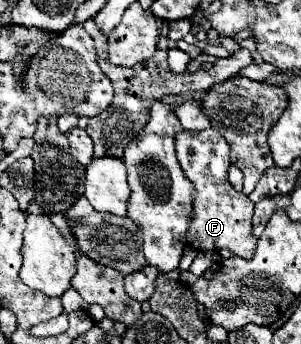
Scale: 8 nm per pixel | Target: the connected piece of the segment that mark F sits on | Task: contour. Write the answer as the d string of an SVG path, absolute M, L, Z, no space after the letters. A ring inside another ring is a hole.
M212 127L202 131L180 131L176 135L176 153L184 175L194 185L194 211L188 227L190 247L202 253L230 249L234 255L250 259L258 243L252 235L254 203L244 193L234 191L228 183L228 167L232 161L226 139Z

